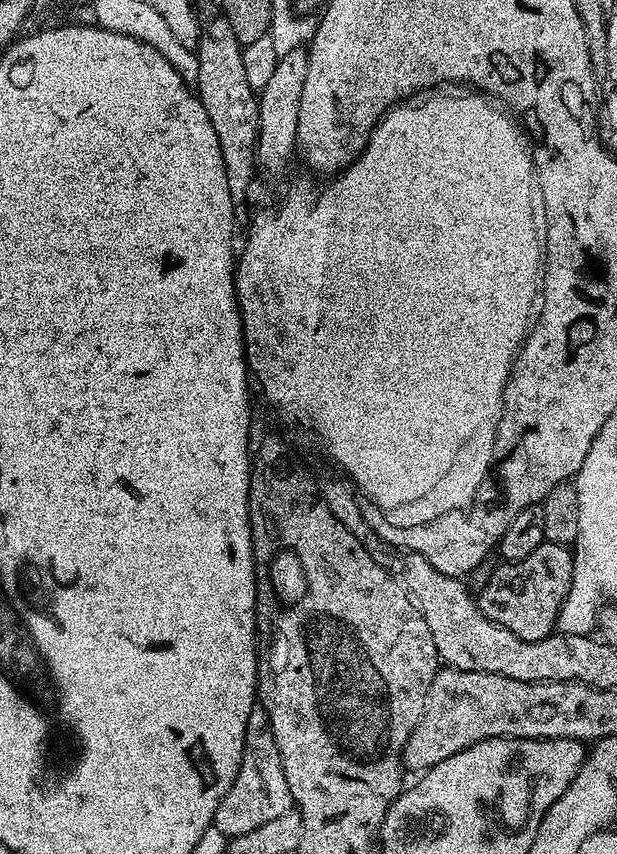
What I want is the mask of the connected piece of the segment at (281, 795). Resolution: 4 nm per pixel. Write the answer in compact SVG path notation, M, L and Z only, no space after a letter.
M264 707L253 708L244 735L240 769L230 790L222 798L214 821L216 828L228 838L250 834L250 830L258 830L258 826L266 826L266 822L274 822L274 818L282 818L282 814L293 811L294 806L288 802L289 787L284 785L276 748L273 748L272 738L268 735L270 729L272 723Z

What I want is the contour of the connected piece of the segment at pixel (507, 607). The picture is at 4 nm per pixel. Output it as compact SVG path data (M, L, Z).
M543 543L532 554L518 561L500 562L488 576L484 589L478 592L480 609L488 618L506 626L526 642L538 642L557 631L556 619L565 611L568 593L576 574L571 547Z

